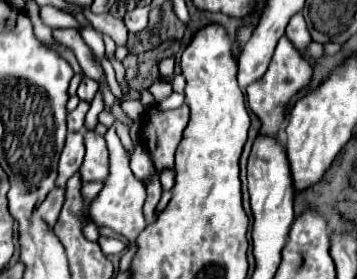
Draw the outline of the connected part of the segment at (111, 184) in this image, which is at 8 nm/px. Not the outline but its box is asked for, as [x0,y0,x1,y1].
[89,126,147,242]

